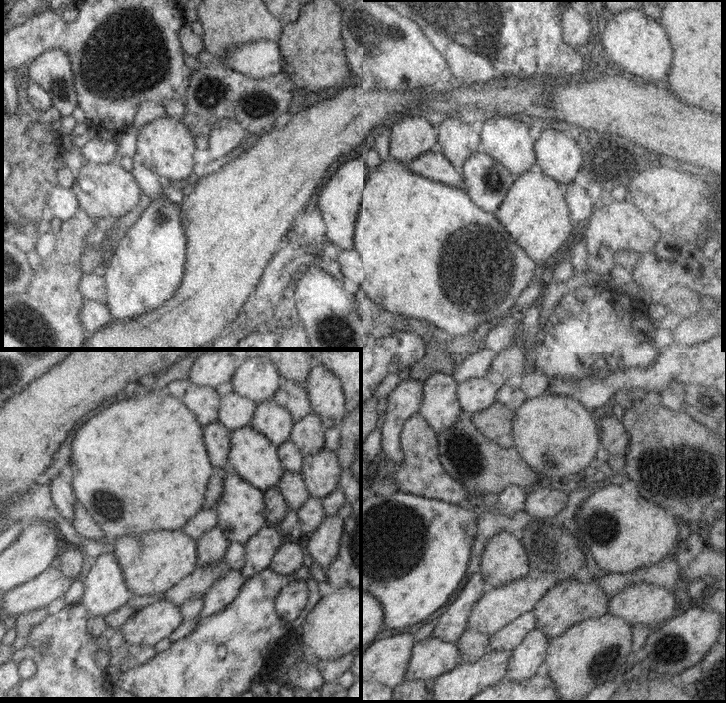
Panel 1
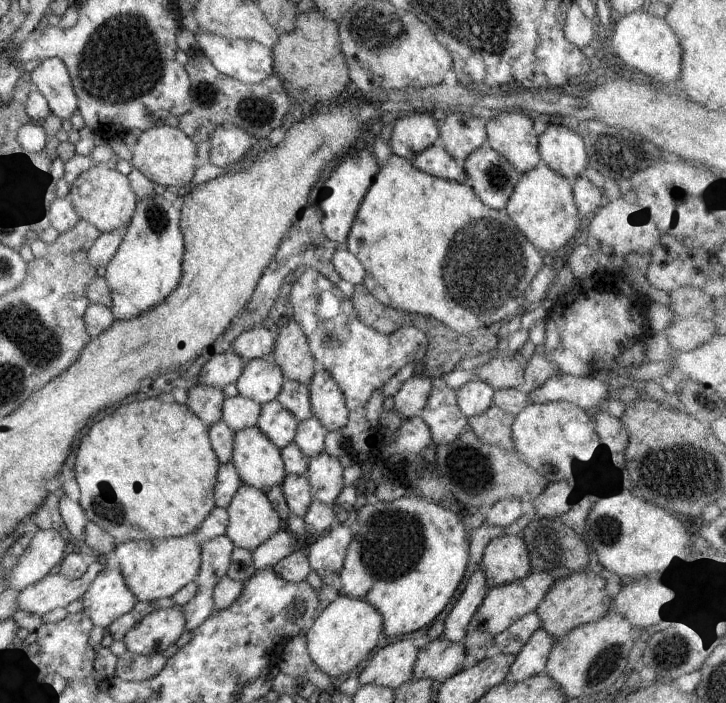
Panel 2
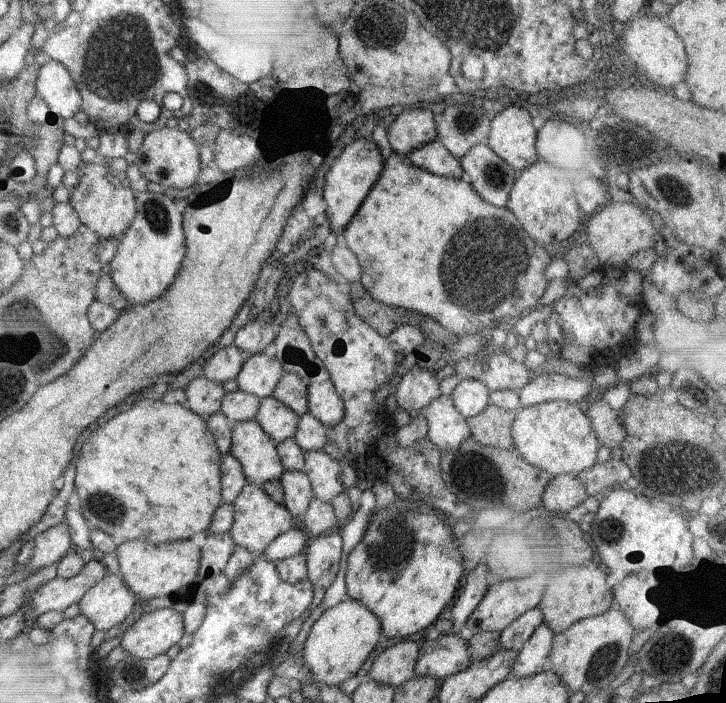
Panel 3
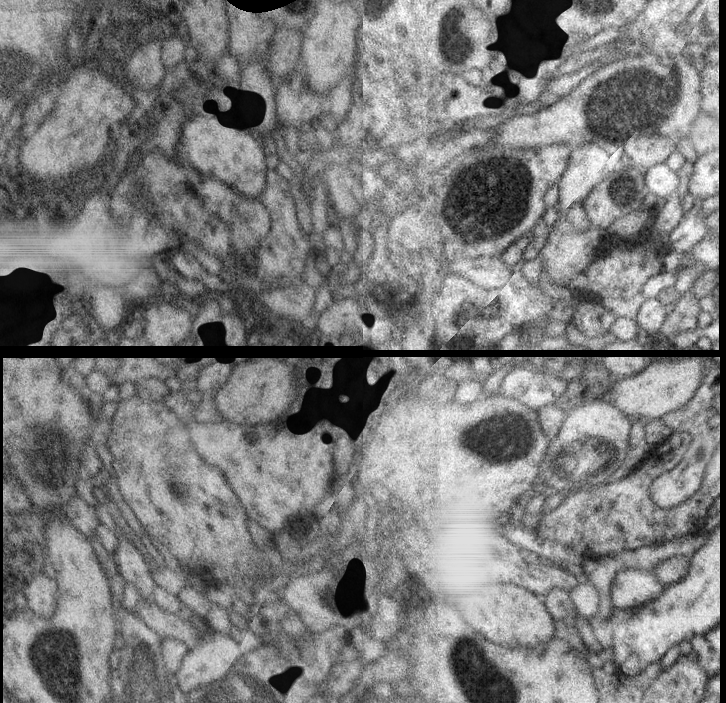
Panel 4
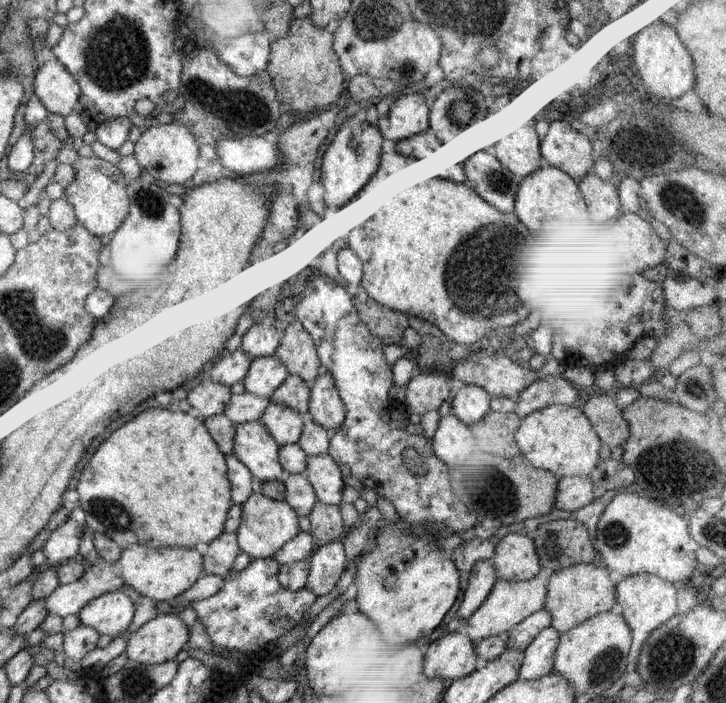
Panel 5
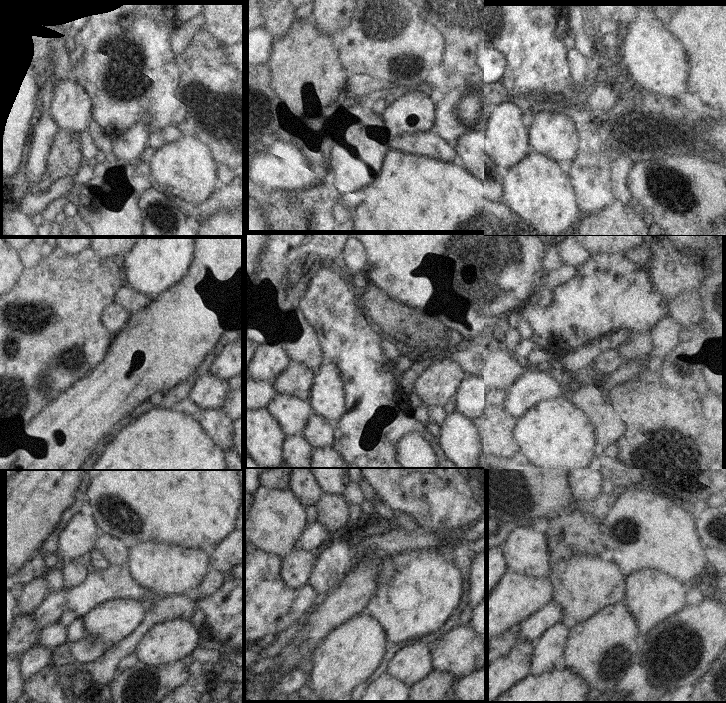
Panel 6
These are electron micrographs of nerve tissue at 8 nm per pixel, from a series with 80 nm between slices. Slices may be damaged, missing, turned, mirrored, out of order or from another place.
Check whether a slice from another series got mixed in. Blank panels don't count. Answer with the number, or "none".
4

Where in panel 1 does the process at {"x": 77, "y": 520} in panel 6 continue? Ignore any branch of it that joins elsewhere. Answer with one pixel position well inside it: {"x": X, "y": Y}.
{"x": 30, "y": 557}

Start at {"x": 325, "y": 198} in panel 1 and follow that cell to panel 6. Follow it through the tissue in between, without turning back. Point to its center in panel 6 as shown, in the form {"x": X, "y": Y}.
{"x": 361, "y": 141}

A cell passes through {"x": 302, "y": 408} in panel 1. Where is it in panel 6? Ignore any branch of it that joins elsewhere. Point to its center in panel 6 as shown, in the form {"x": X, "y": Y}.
{"x": 298, "y": 380}

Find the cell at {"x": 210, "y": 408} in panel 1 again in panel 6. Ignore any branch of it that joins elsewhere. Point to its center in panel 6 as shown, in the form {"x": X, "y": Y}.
{"x": 208, "y": 393}

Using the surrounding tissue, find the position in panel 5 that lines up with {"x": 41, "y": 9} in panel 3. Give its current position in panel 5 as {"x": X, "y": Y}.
{"x": 38, "y": 4}

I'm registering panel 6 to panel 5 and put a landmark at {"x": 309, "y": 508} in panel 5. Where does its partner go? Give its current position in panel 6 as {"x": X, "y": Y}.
{"x": 314, "y": 502}

